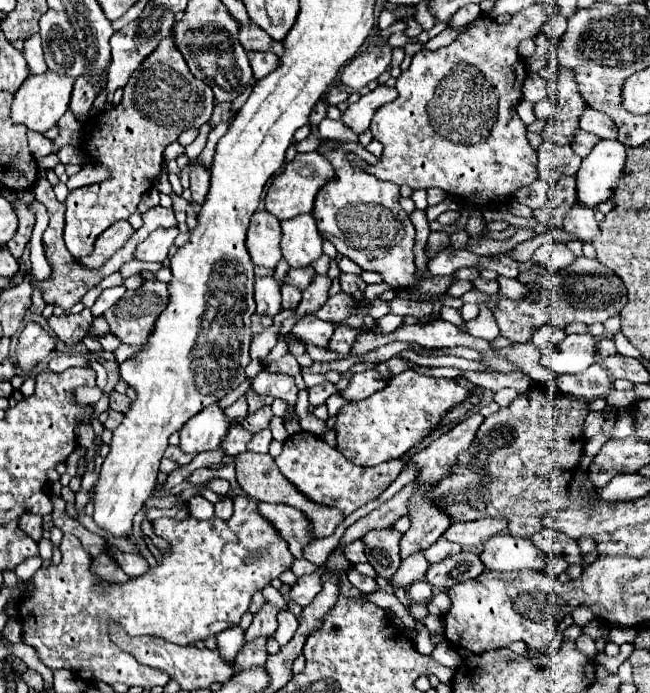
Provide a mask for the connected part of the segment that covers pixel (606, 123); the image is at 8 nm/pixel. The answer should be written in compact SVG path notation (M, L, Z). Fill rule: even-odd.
M586 109L580 117L580 129L598 135L600 139L618 139L618 129L610 117L594 109Z

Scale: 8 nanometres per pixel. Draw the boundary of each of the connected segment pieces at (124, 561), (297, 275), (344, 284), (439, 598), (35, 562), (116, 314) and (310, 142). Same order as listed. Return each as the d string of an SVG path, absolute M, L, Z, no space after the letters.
M116 549L116 563L122 567L122 571L130 577L138 577L144 575L148 569L148 563L144 557L136 555L136 553L122 553L120 549Z
M310 265L298 267L298 269L290 269L290 271L286 273L286 277L284 277L284 283L294 285L294 287L298 287L298 289L304 291L306 285L310 285L310 281L312 281L314 275L316 275L316 273L314 273L314 269L312 269Z
M341 273L339 276L341 290L351 294L360 304L367 284L356 274Z
M446 593L433 595L428 603L428 609L430 614L442 616L444 611L448 609L448 597L446 597Z
M30 557L30 559L22 561L22 563L14 569L14 573L16 573L18 581L28 581L28 579L40 569L40 565L42 565L42 559L40 559L40 557Z
M154 279L136 291L126 291L126 295L104 313L110 333L126 345L144 345L158 313L166 307L166 297L168 283Z
M309 135L306 139L302 140L300 143L295 143L295 149L299 153L307 153L316 151L319 146L320 141L314 136Z

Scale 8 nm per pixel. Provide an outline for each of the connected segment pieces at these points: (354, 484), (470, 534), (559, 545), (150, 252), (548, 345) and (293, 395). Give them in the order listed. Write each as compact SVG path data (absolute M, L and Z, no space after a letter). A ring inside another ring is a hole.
M298 433L292 435L284 443L284 451L274 459L280 473L310 501L336 507L342 511L344 517L348 517L352 511L360 509L362 505L378 499L388 485L398 477L398 473L404 467L402 459L380 463L374 467L362 467L348 461L336 447L328 445L326 441L314 437L312 433Z
M478 519L478 521L468 521L468 523L452 523L450 529L444 533L448 541L460 543L462 547L474 547L492 535L506 531L508 525L506 519Z
M542 527L540 531L536 531L530 537L530 541L538 549L542 549L546 555L562 557L568 563L582 563L582 553L580 553L578 543L560 531L554 531L550 527Z
M178 227L152 231L148 235L148 239L138 245L136 259L142 259L142 261L164 261L166 255L168 255L168 249L172 247L172 243L178 237L178 233L180 233Z
M546 323L546 325L536 327L536 329L532 331L532 339L530 339L530 343L534 343L538 351L546 353L546 351L554 349L554 347L556 347L556 345L558 345L558 343L564 339L564 337L566 337L564 329L556 327L556 325Z
M260 371L254 379L252 379L252 389L258 395L270 395L270 397L278 397L282 401L288 403L288 413L294 413L296 407L296 399L298 399L298 389L294 385L294 377L284 375L284 373L270 373L270 371Z

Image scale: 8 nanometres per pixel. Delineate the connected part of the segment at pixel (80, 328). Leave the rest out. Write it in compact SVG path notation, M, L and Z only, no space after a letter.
M84 309L78 315L60 315L60 317L52 315L48 319L48 325L66 345L74 345L90 333L92 321L94 321L94 317L92 317L90 309Z

